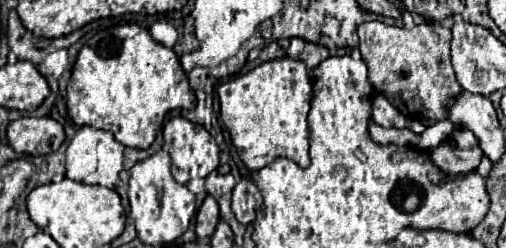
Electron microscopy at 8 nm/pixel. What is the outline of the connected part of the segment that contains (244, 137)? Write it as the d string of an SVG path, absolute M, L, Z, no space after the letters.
M278 58L234 76L218 86L220 118L232 136L232 144L248 170L262 170L276 158L288 158L300 168L310 166L308 156L308 112L312 100L312 78L308 66L298 58Z

